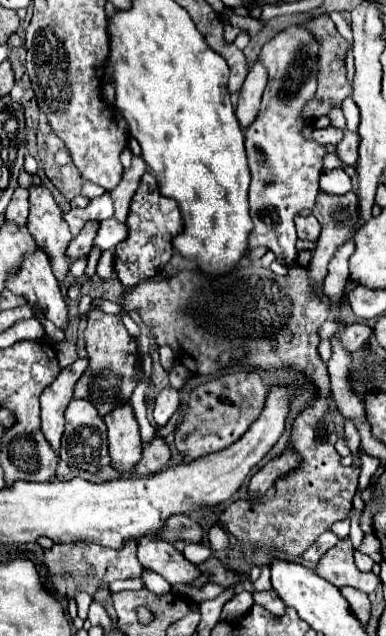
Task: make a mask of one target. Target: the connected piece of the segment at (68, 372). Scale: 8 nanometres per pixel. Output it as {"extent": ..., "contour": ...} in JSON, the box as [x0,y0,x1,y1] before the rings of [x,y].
{"extent":[40,359,88,451],"contour":[[[76,359],[70,367],[62,369],[60,375],[42,391],[40,405],[42,405],[42,431],[50,441],[52,449],[58,451],[60,437],[64,431],[64,411],[72,399],[74,385],[82,377],[88,367],[88,359]]]}

